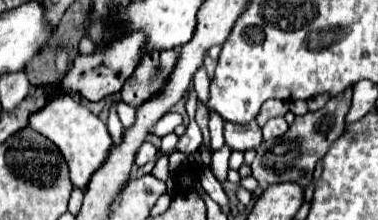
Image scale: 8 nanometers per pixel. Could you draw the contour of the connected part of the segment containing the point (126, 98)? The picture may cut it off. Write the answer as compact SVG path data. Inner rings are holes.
M177 50L147 52L133 76L125 82L121 100L133 108L145 104L153 92L161 92L161 84L165 84L169 72L173 72L173 64L177 64Z

